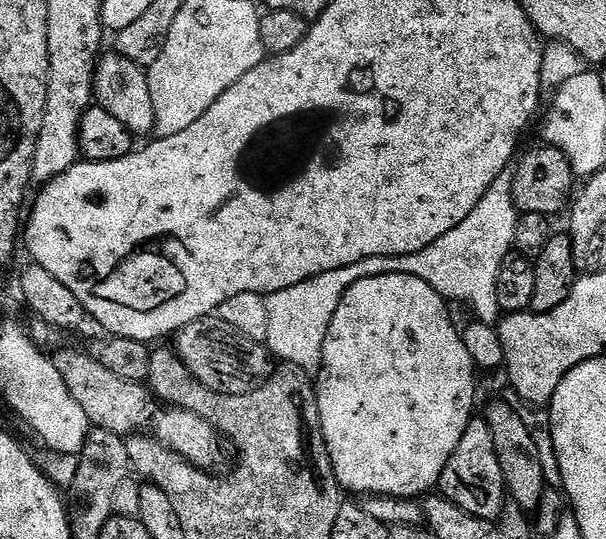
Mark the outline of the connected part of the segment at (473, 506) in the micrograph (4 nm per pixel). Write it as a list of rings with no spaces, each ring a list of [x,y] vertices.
[[[475,418],[468,422],[468,430],[464,430],[464,438],[460,438],[460,446],[452,450],[452,458],[448,458],[448,466],[444,466],[440,492],[457,508],[464,510],[469,516],[475,516],[477,520],[497,521],[502,513],[508,493],[504,474],[500,470],[500,462],[496,458],[492,434],[488,430],[485,419]]]

